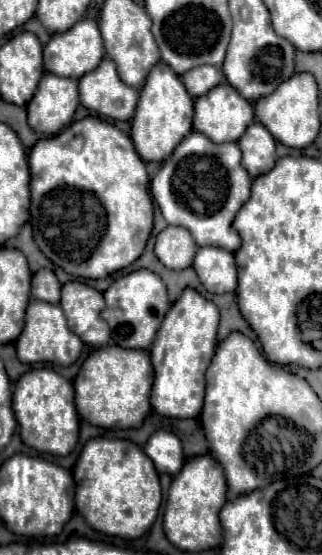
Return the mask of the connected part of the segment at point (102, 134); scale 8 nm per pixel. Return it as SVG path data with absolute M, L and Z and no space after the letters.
M84 118L52 138L40 140L30 150L30 224L40 250L64 272L78 278L106 278L140 258L154 226L154 206L150 198L150 180L144 162L134 150L130 136L110 122Z

